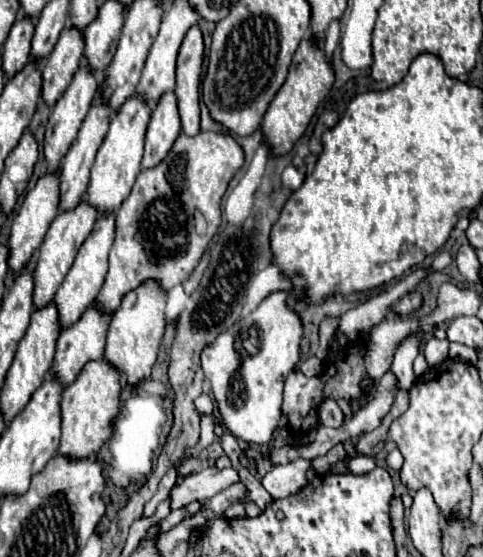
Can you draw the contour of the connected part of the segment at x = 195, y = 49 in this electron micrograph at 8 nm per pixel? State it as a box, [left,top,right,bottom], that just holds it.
[176,26,204,136]

